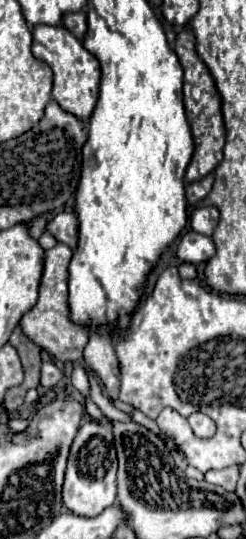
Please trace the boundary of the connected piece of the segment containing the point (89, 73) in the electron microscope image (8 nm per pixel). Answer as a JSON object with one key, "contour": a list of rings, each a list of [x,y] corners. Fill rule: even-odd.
{"contour":[[[34,25],[32,27],[32,53],[36,59],[50,65],[54,73],[54,89],[52,97],[58,101],[58,105],[80,117],[82,121],[88,121],[96,99],[98,99],[98,81],[100,81],[100,63],[98,59],[88,53],[80,39],[76,39],[66,27],[62,25]]]}

